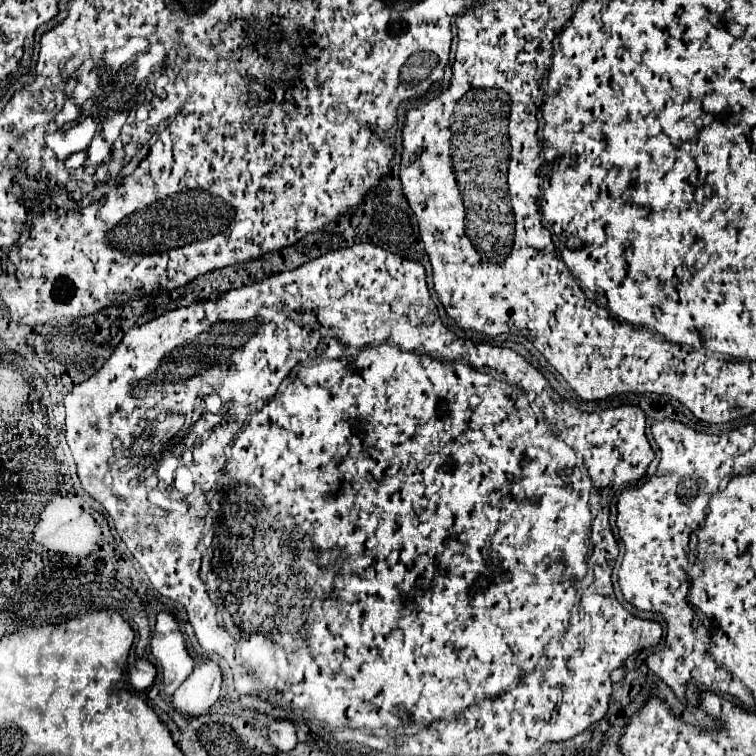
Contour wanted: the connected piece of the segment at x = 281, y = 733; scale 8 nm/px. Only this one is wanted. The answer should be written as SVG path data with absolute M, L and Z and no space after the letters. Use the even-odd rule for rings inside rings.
M276 720L268 728L270 742L280 750L280 752L290 752L296 746L296 728L288 720Z

